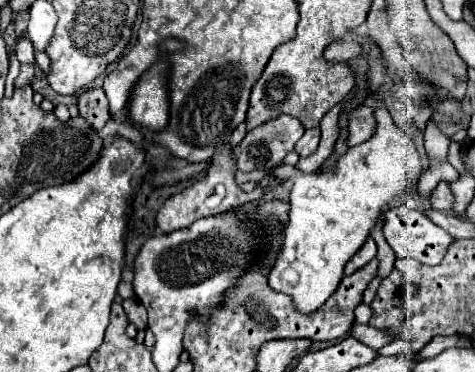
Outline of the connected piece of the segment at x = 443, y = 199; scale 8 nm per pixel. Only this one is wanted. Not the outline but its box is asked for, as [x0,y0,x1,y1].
[431,183,457,217]

